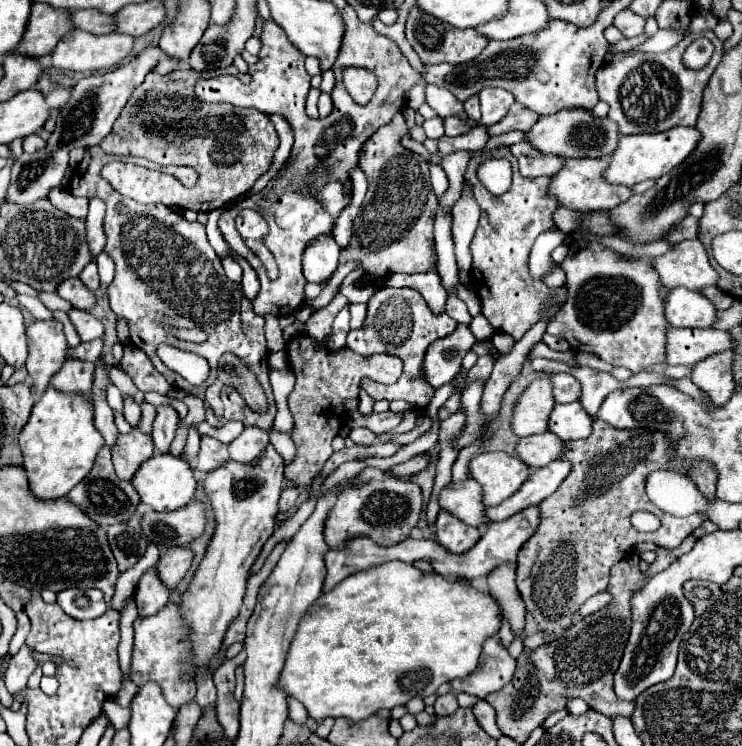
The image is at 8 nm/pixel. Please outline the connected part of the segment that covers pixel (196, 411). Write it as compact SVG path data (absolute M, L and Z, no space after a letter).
M172 387L171 390L167 394L169 397L173 397L177 400L181 400L188 407L188 414L185 420L181 420L181 424L185 424L185 426L191 426L193 422L203 422L205 420L205 406L203 406L203 402L199 400L199 398L195 398L193 394L189 394L189 392L185 392L185 390L179 390L179 388Z

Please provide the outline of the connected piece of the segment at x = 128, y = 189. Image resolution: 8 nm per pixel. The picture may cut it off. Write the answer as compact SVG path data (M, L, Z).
M179 68L171 74L157 74L149 72L145 76L145 82L135 88L131 94L131 100L123 106L123 112L115 120L115 126L111 134L101 142L103 152L107 154L117 154L117 156L143 156L147 160L153 160L161 166L169 164L181 164L181 166L191 166L197 170L199 180L193 188L185 188L177 178L155 170L141 168L137 164L123 164L123 162L109 162L103 170L101 176L121 194L127 198L133 198L143 204L165 204L165 206L177 206L181 210L195 210L195 212L211 212L223 204L229 204L235 200L235 196L247 194L255 180L269 170L273 152L279 146L277 132L269 120L267 114L249 110L249 108L237 108L231 104L205 104L201 102L193 86L201 78L201 72L195 72L193 68Z

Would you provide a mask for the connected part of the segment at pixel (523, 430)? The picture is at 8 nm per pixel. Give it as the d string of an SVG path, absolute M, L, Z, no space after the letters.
M545 376L533 380L517 398L517 404L513 408L513 432L519 438L547 432L547 422L553 406L555 400L551 396L549 378Z

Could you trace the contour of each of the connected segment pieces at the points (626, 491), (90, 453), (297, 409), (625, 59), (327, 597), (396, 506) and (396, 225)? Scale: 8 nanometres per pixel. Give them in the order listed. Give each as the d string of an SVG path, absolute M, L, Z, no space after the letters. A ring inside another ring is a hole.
M603 420L593 422L591 436L575 442L567 442L567 448L563 450L563 456L559 460L571 462L571 472L563 480L563 484L557 488L555 494L547 496L543 504L539 504L541 510L541 524L537 532L523 544L517 556L517 590L525 602L525 626L523 632L527 636L535 632L547 632L549 642L557 640L567 626L573 624L573 618L577 614L577 608L597 592L603 592L609 582L609 570L613 564L617 564L625 552L629 552L635 544L653 540L657 546L663 548L677 548L683 538L687 538L703 520L707 520L703 514L691 514L687 518L677 518L663 510L659 510L645 494L645 478L653 470L665 470L669 462L669 444L667 438L661 432L649 432L649 430L617 430L609 424L603 424ZM637 510L653 512L661 518L661 528L653 534L641 534L631 526L631 514Z
M49 388L33 406L31 418L19 434L19 444L31 494L39 500L57 500L87 476L105 440L93 426L91 400L79 394L63 394Z
M305 334L291 338L287 342L285 352L287 352L287 366L297 378L295 388L289 394L289 410L295 418L295 428L291 438L297 446L297 456L285 468L285 476L289 480L295 480L301 488L305 488L315 478L315 474L323 468L323 464L331 458L333 454L331 440L337 436L339 428L349 418L345 400L357 398L359 380L367 376L383 384L393 384L401 376L403 364L399 358L387 354L375 354L371 358L363 358L351 352L351 348L347 346L331 352Z
M709 30L685 36L677 46L663 54L631 54L615 58L611 52L611 60L607 58L605 64L597 70L597 94L601 100L609 104L609 118L617 122L619 134L655 134L665 132L675 126L695 126L699 112L701 112L701 94L705 90L707 80L711 78L713 70L721 62L723 56L723 42ZM707 38L713 44L713 56L701 70L685 68L681 58L691 40ZM657 62L661 68L657 68Z
M387 562L383 566L375 566L375 568L359 572L359 574L355 572L347 580L339 582L331 592L323 592L315 600L315 604L311 604L311 608L303 614L303 618L299 622L299 628L295 632L295 638L291 642L291 648L287 652L287 660L285 660L285 666L283 666L283 674L279 676L277 688L281 692L285 692L285 696L299 700L307 708L309 718L313 718L317 722L323 720L323 718L347 718L351 722L361 722L361 720L367 720L369 716L377 714L383 708L391 710L399 704L407 704L415 696L427 698L443 682L451 682L453 678L463 678L463 676L471 674L479 664L479 654L481 654L481 646L483 646L485 638L495 636L499 632L499 624L501 624L499 614L501 614L501 608L491 598L491 594L479 592L479 590L475 590L473 586L467 586L467 584L457 584L457 582L447 580L447 578L437 576L437 574L423 574L417 568L413 568L411 564Z
M375 468L363 470L355 478L369 480L369 482L363 484L361 488L345 486L337 496L337 502L331 508L323 528L323 536L327 538L325 542L329 544L329 548L341 548L353 536L369 536L377 544L385 544L385 546L405 540L421 516L419 486L411 484L409 480L399 480L397 476L391 476Z
M395 116L383 128L379 128L371 140L359 150L359 166L369 180L369 190L363 200L363 208L353 224L353 238L340 253L339 265L357 262L363 274L363 284L371 284L387 274L395 272L425 272L433 260L433 220L437 214L437 196L429 180L429 164L423 156L401 146L407 124L403 116Z

